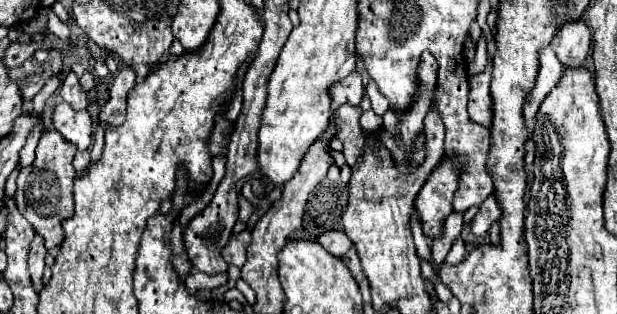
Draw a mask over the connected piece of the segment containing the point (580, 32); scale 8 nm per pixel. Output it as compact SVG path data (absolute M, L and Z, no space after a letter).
M582 19L568 21L560 31L556 31L556 37L550 45L562 65L580 67L590 49L590 29Z

